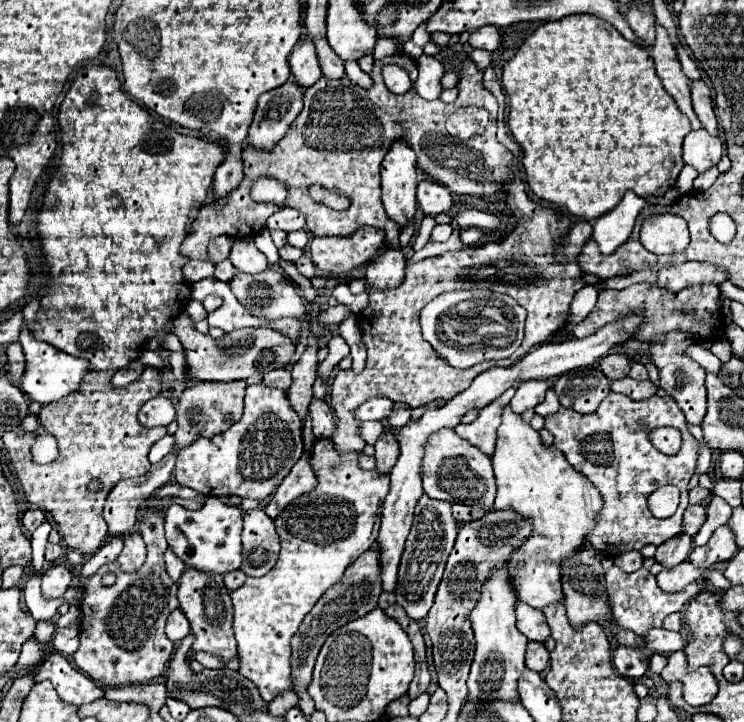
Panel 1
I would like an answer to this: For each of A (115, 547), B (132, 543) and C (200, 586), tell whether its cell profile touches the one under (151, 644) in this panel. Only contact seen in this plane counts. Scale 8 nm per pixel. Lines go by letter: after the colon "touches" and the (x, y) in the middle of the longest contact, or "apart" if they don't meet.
A: touches (99, 568)
B: touches (145, 557)
C: touches (176, 596)

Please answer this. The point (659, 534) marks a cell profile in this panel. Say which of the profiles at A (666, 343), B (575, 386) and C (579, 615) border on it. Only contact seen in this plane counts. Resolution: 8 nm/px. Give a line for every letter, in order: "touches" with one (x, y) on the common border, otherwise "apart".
A: touches (679, 407)
B: touches (585, 413)
C: touches (595, 548)

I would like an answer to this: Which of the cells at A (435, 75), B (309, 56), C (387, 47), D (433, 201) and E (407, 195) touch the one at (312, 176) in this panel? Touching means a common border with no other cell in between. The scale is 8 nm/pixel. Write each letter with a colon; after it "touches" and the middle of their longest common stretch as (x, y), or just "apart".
A: touches (421, 96)
B: touches (313, 84)
C: touches (385, 57)
D: touches (444, 185)
E: touches (380, 180)

